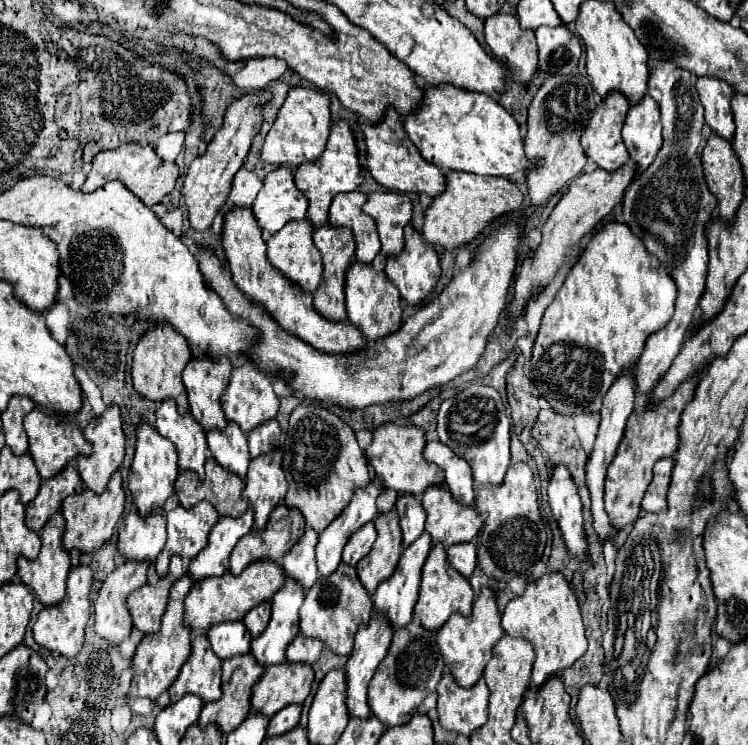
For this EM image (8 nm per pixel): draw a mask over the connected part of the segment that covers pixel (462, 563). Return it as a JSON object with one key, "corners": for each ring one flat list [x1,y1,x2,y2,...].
{"corners":[[458,543,456,547,448,547,448,561,456,571,460,571,464,577,470,577,476,569,476,547,474,543]]}

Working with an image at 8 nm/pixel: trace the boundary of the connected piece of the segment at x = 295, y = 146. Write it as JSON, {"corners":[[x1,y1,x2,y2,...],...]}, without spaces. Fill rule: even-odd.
{"corners":[[292,87,282,109,276,115,274,125,270,127,266,141,262,145,262,159,274,165,294,165,298,167,304,161,314,161,322,151,330,135,330,99,328,93,314,89]]}

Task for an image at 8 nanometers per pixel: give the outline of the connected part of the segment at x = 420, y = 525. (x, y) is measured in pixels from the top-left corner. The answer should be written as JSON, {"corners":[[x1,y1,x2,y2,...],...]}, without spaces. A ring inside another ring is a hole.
{"corners":[[406,493,406,495,398,495,394,503,394,511,398,511,400,517,400,529,404,535,402,545,408,547,424,531,424,507,414,495]]}

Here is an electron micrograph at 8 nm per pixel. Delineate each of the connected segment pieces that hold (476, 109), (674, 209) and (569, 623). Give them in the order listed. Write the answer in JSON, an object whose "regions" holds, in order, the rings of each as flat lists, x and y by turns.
{"regions":[[[426,87,424,89,424,103,418,107,412,115,404,119,404,129,408,131,408,137,418,147,422,157,442,169,450,171,466,171,476,175,492,175,492,177,512,177,514,173,526,173,530,169,542,167,540,159,528,159,522,145,522,135,516,119,500,107,492,97,460,91,456,87]],[[660,61,652,69,648,93,654,97,662,113,664,143,656,159,640,175,636,175,636,179,632,179,622,201,624,223,644,241,646,249,658,257,678,287,676,311,672,319,662,331,648,337,646,347,634,367,636,393,640,395,648,395,652,391,660,375,670,369,674,357,678,355,698,309,708,275,708,241,704,227,716,211,716,197,710,193,702,173,698,149,704,131,704,107,690,79,690,71,676,69,676,65,668,61]],[[546,573,542,579,530,583,524,595,508,603,502,615,502,627,510,637,522,637,532,643,536,661,532,669,532,685,540,687,550,677,560,675,572,663,586,653,584,623,578,607,578,599,568,581,560,573]]]}

